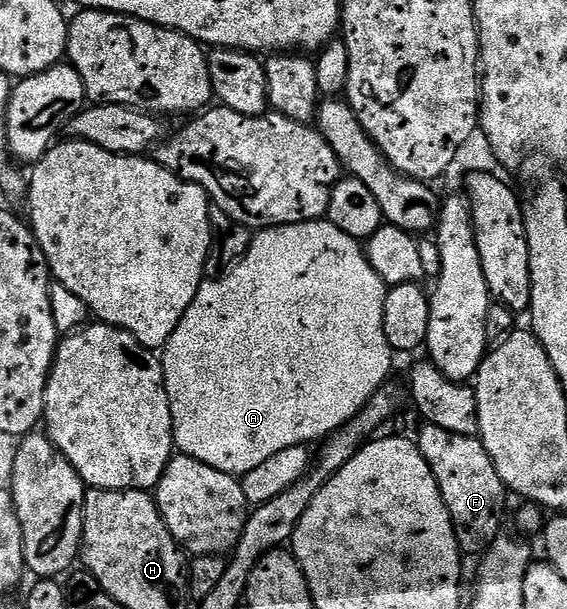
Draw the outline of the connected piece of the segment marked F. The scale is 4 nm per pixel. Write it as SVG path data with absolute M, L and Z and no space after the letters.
M428 424L422 427L415 434L415 441L439 484L439 492L443 496L443 504L447 504L462 555L484 555L489 545L503 532L501 521L505 518L507 497L503 480L499 472L495 472L495 464L480 437L463 436Z

